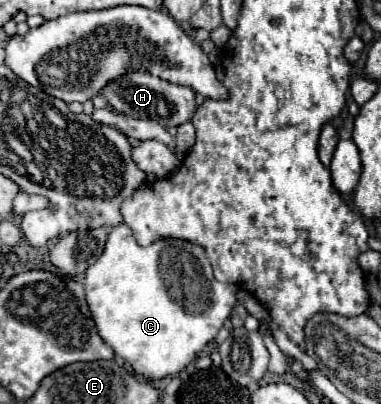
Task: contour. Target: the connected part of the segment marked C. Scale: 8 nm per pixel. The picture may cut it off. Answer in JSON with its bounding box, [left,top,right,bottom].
[84,224,236,380]

